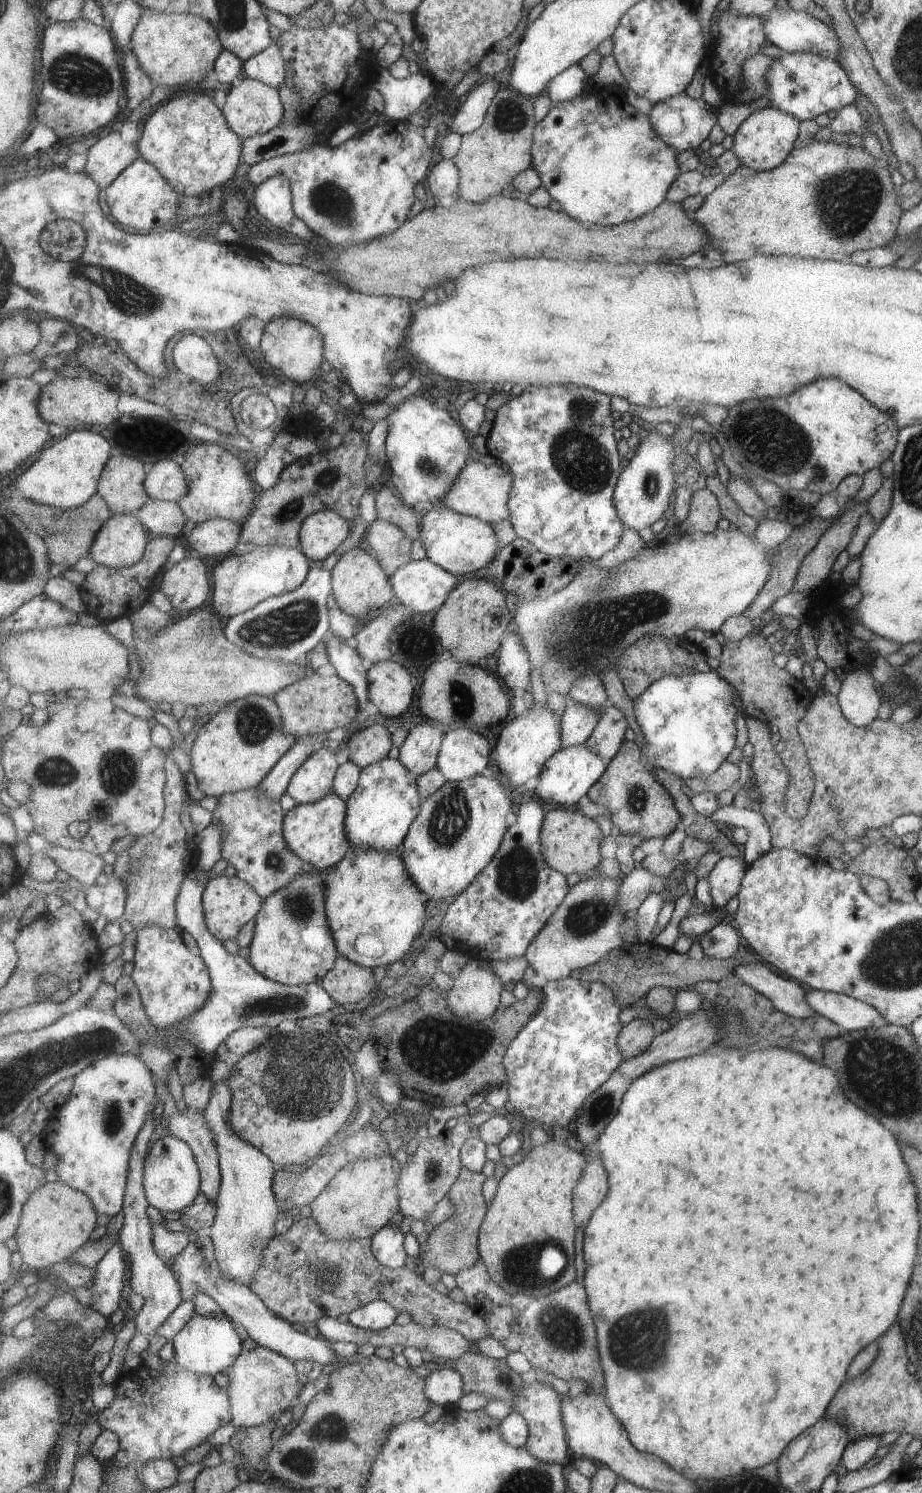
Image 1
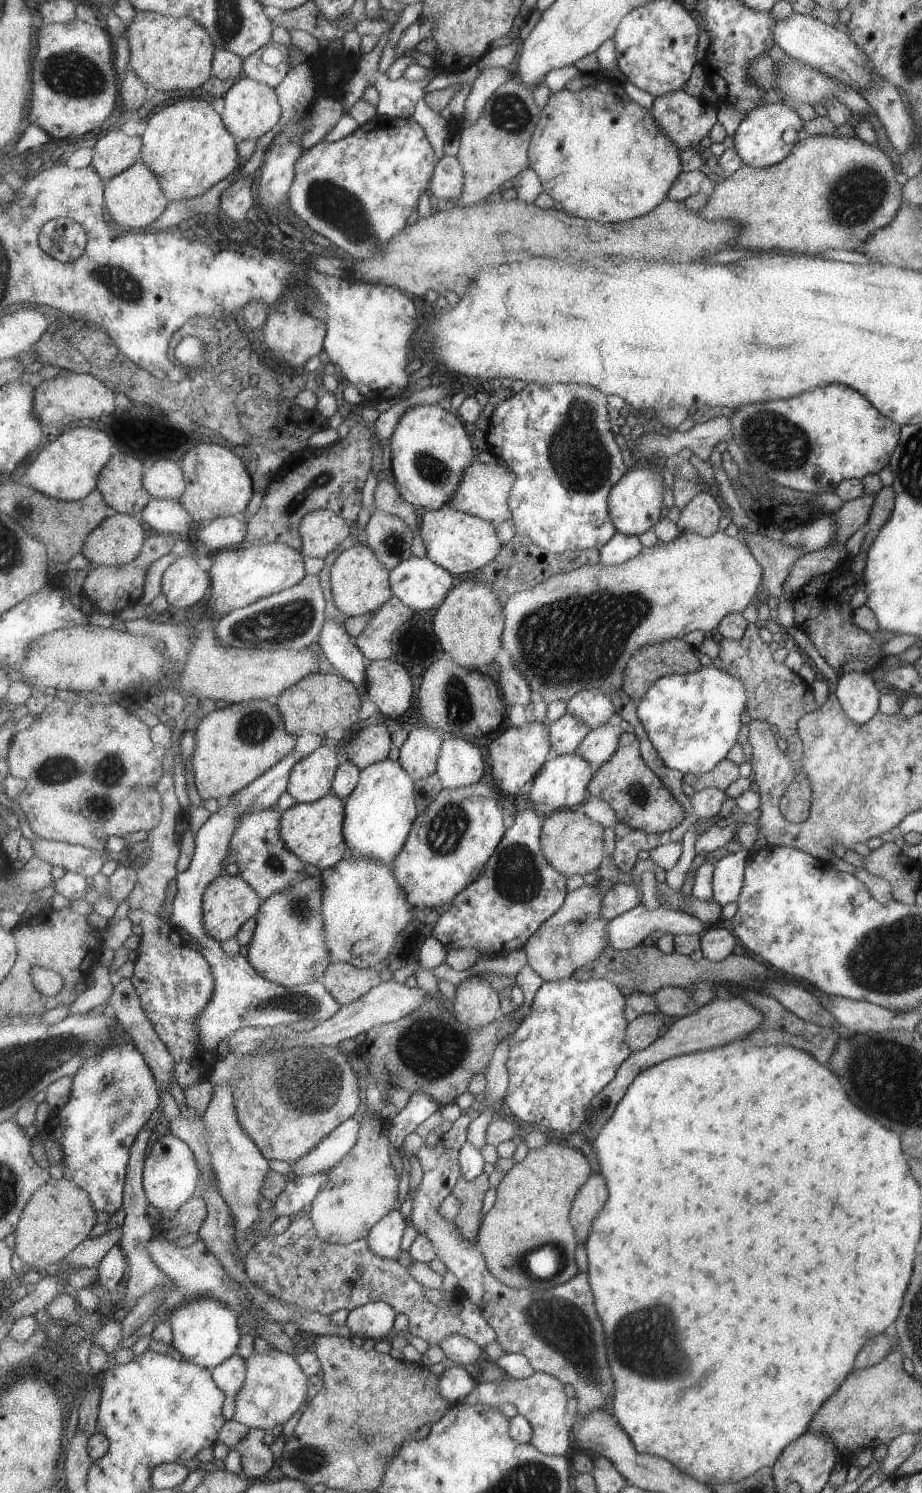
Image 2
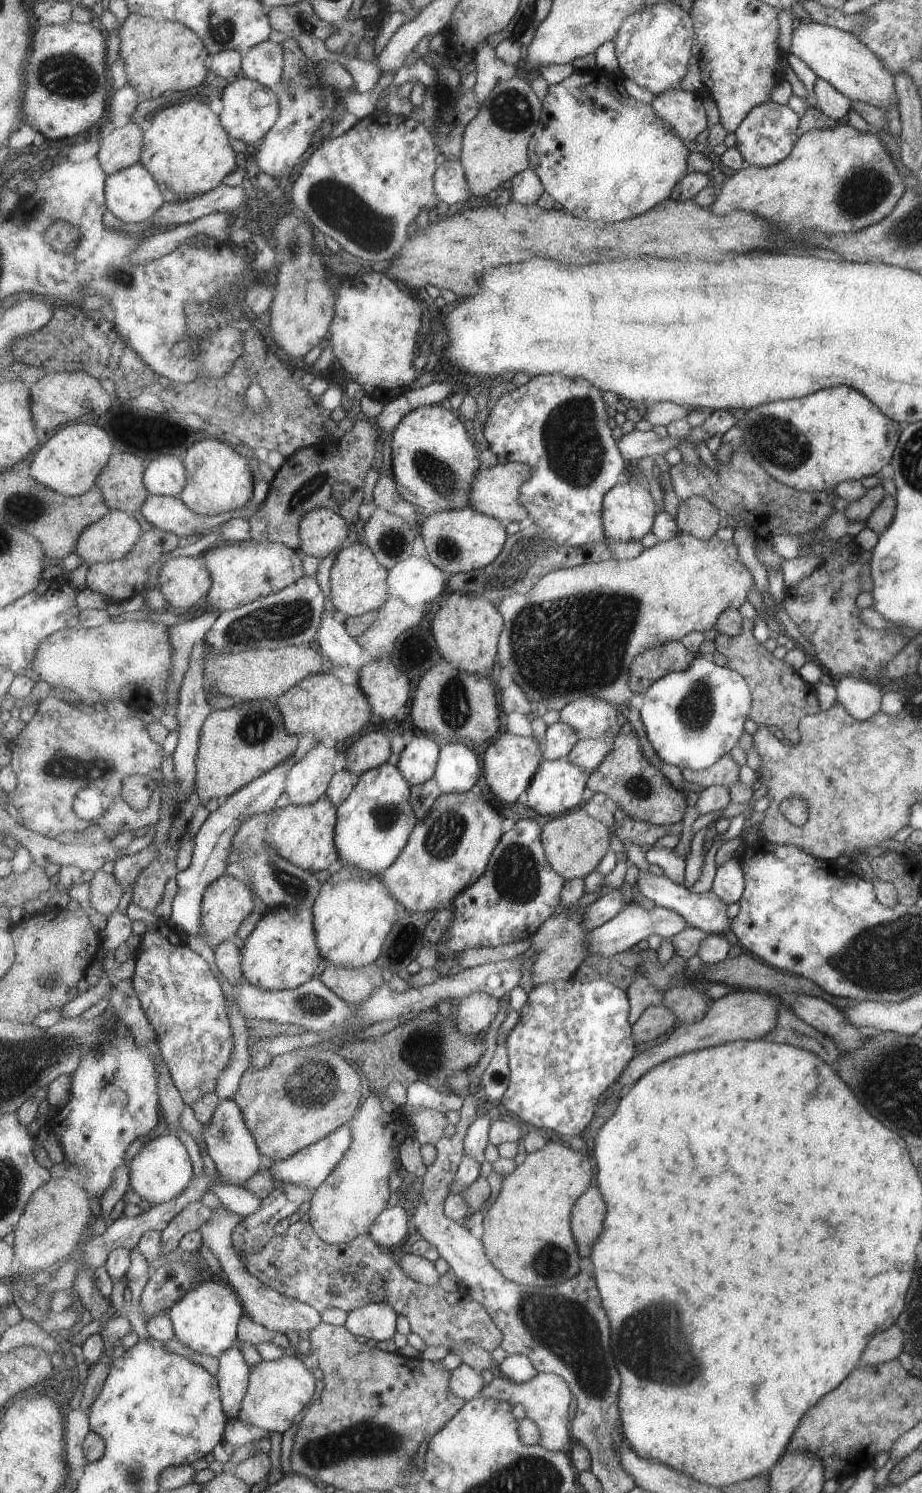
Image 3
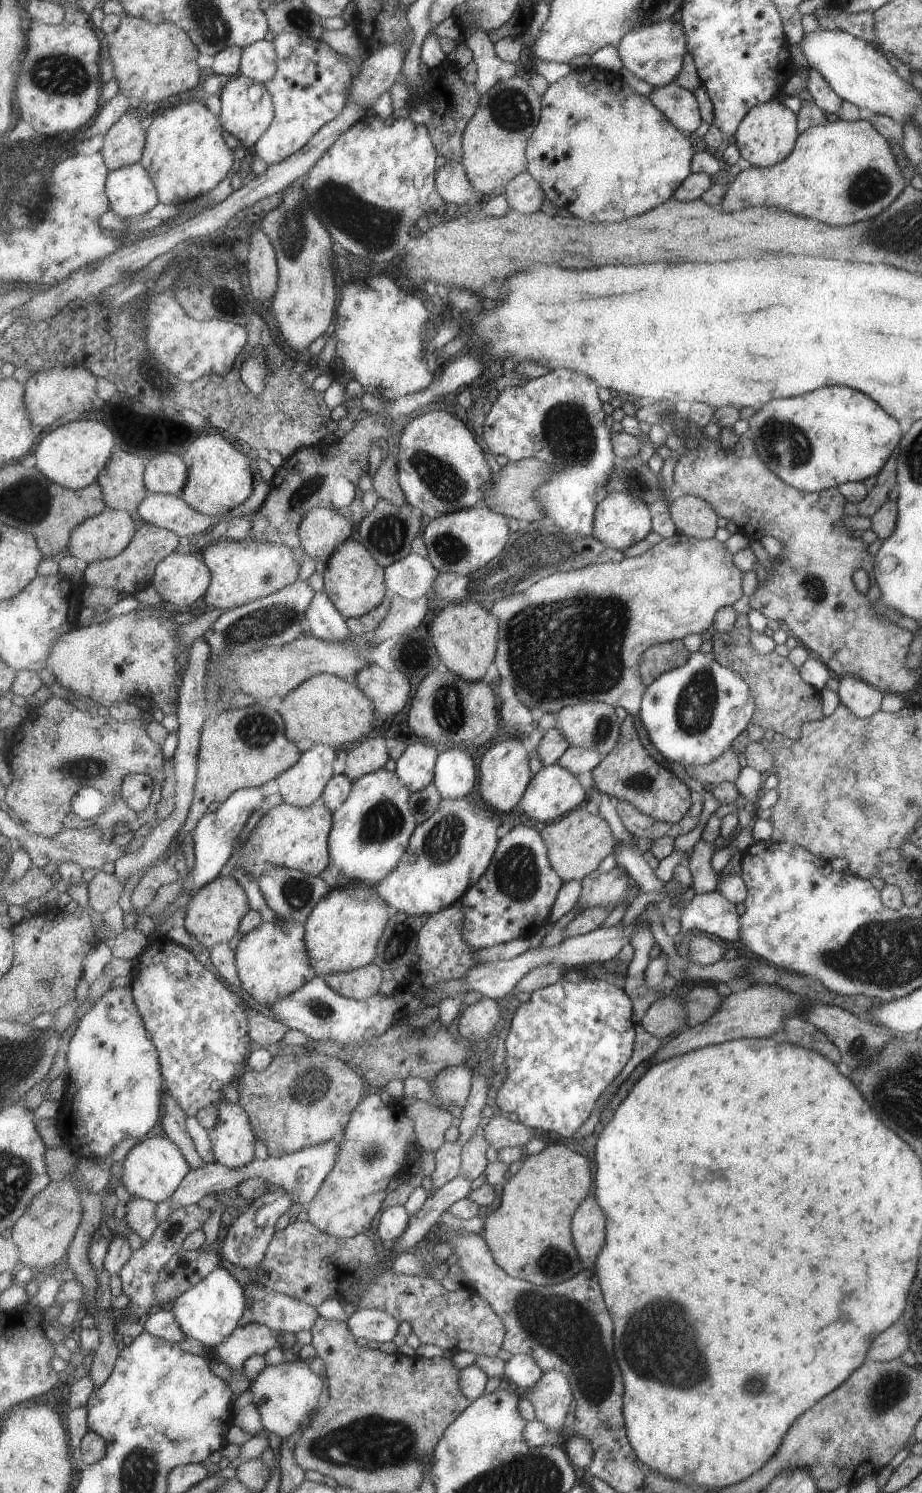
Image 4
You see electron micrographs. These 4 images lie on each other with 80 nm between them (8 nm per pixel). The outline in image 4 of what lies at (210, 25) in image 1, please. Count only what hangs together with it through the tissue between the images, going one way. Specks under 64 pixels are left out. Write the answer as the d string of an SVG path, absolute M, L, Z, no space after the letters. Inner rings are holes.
M126 15L118 29L107 39L104 56L114 66L120 92L136 102L157 104L195 89L201 81L203 70L197 64L201 52L193 38L177 24L154 24L143 18Z

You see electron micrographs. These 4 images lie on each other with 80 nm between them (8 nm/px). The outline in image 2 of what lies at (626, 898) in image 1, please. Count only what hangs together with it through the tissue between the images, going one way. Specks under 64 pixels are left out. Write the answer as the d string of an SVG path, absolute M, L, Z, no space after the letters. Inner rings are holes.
M635 878L634 882L638 884L638 888L629 886L629 884L617 883L605 894L601 909L604 919L613 920L631 907L639 905L639 902L643 902L642 882L638 878Z

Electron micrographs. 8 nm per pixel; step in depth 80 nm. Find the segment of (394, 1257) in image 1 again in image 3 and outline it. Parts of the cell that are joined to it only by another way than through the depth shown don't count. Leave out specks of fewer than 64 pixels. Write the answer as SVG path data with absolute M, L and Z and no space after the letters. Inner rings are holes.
M393 1203L377 1218L376 1225L372 1227L371 1236L378 1245L388 1250L395 1244L403 1243L409 1238L410 1213L401 1203Z

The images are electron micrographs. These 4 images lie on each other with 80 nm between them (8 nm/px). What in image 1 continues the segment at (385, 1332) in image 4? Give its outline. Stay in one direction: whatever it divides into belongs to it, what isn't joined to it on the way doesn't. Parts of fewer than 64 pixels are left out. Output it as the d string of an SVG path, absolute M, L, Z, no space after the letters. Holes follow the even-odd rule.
M373 1301L356 1308L350 1315L350 1323L368 1331L388 1329L397 1318L397 1309L387 1301Z

